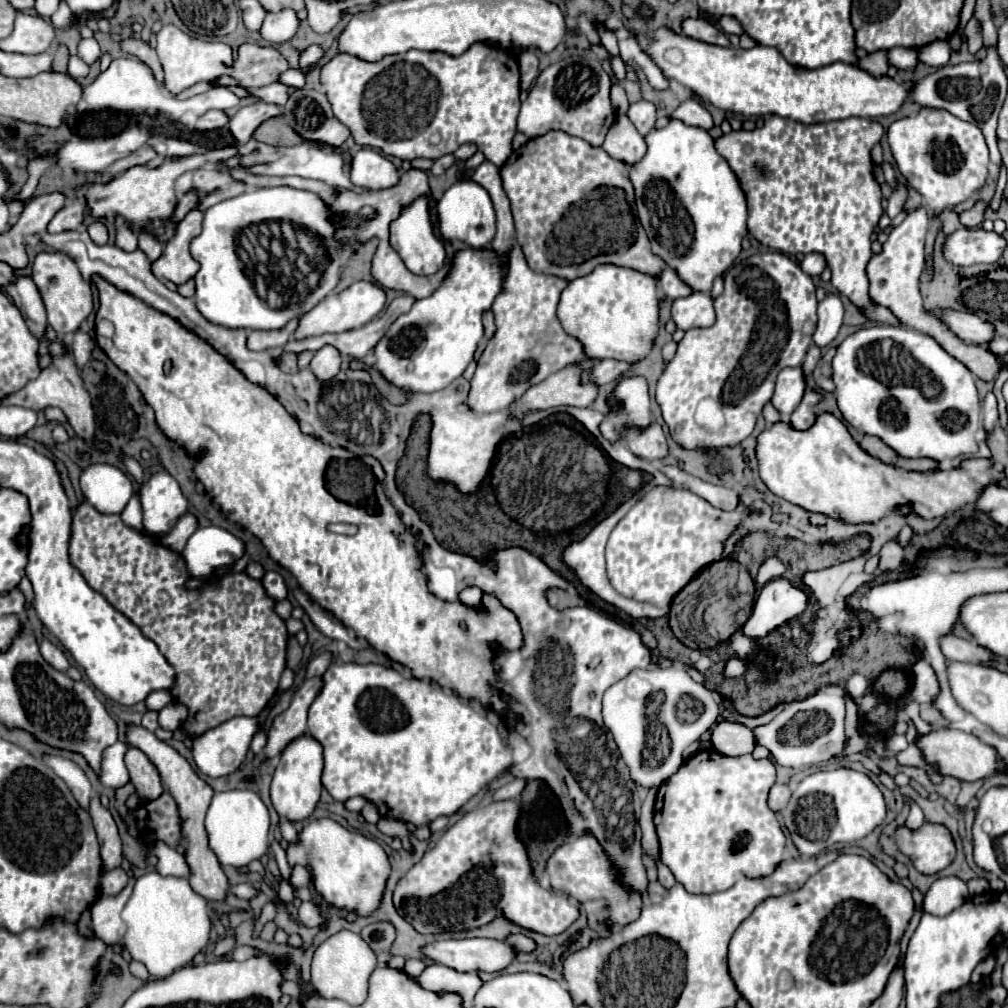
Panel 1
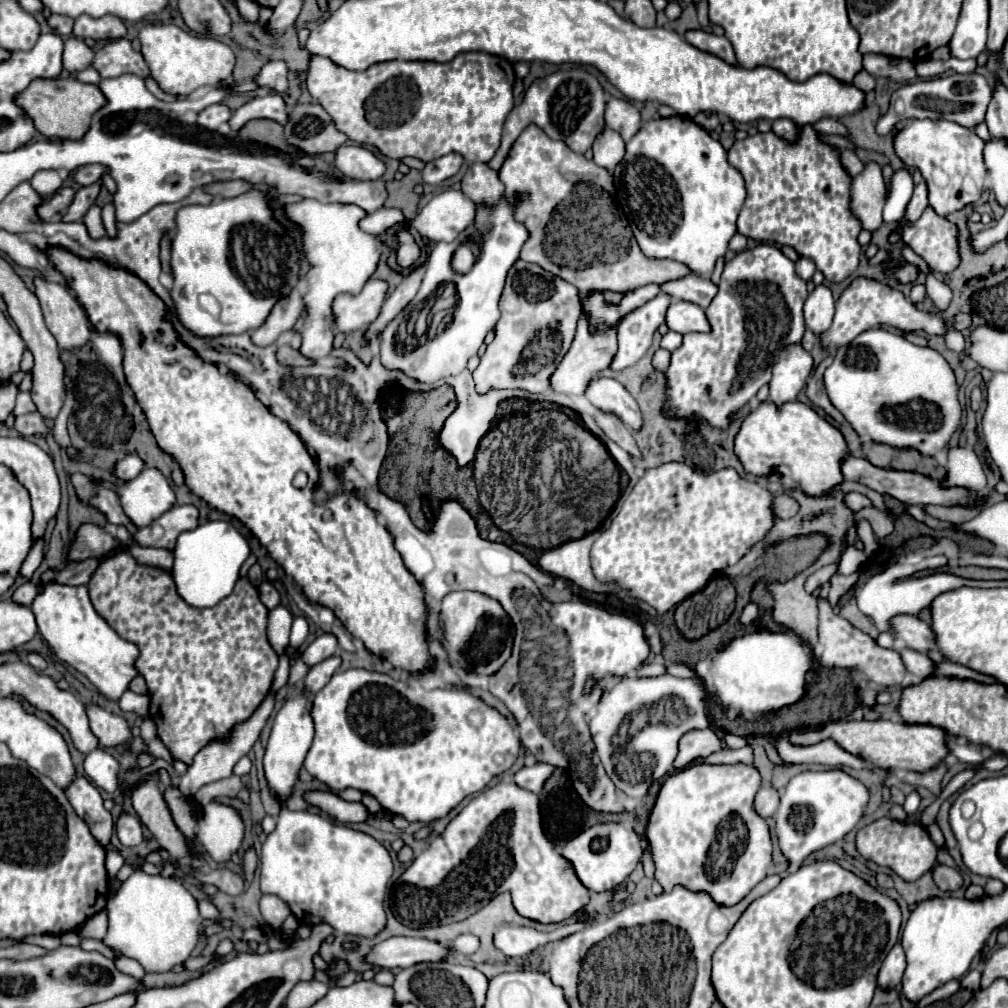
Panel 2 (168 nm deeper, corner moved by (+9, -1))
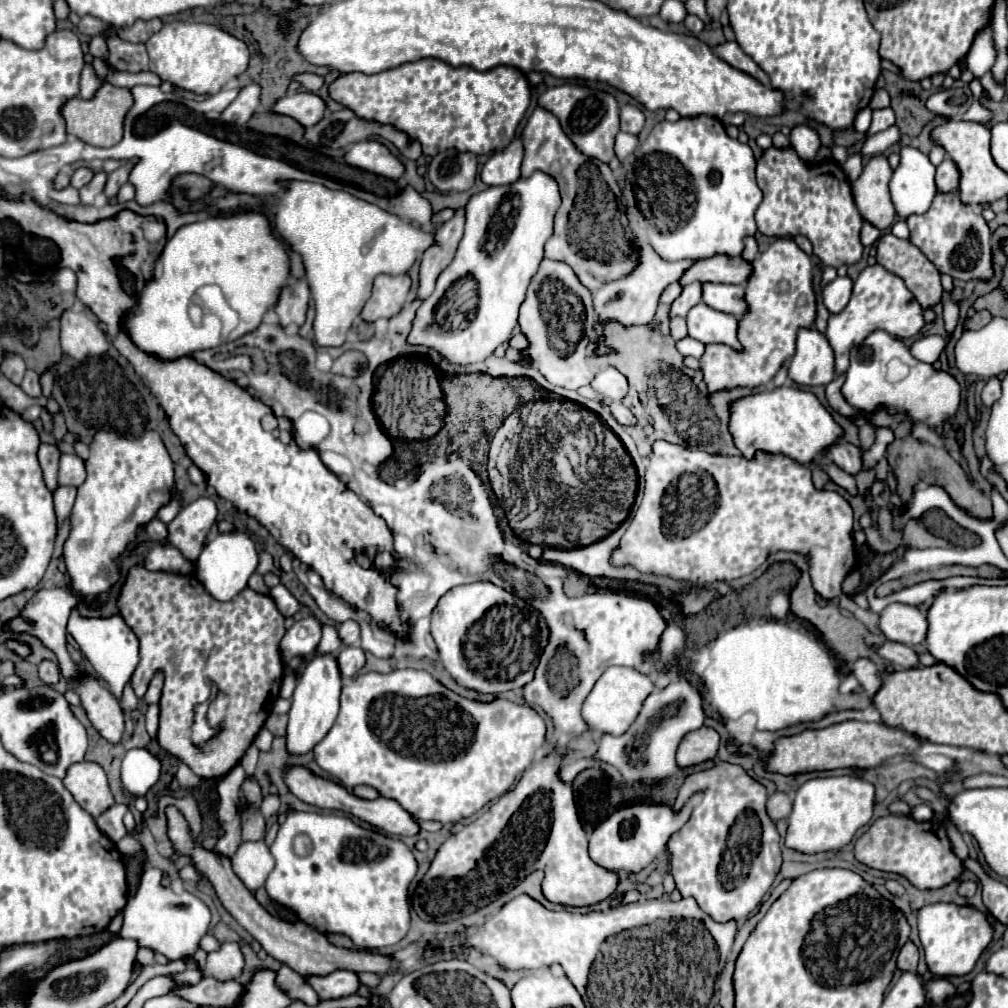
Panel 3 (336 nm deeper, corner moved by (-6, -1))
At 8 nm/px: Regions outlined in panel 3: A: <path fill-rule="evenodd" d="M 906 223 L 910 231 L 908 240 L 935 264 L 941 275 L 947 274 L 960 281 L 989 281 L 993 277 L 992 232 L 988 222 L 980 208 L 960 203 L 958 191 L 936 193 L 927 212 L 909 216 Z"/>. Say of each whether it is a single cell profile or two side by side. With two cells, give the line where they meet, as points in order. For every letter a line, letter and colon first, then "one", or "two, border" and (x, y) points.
A: one

